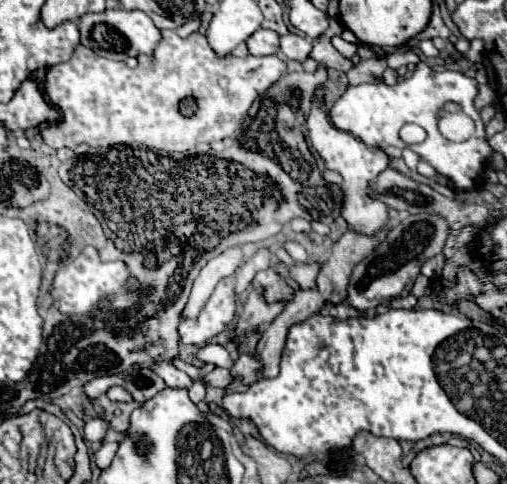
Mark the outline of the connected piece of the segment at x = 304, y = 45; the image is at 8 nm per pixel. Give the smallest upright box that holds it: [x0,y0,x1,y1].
[280,33,312,61]

